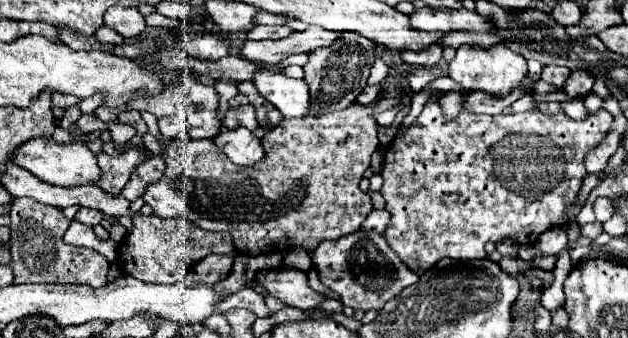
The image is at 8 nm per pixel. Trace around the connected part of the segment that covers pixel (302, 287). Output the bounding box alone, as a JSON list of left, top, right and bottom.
[257,268,327,310]

